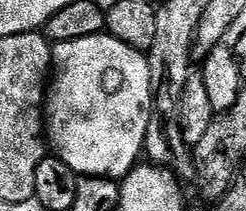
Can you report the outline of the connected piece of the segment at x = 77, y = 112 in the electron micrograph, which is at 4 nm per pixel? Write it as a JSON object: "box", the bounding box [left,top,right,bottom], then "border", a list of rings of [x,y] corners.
{"box":[44,33,154,181],"border":[[[109,33],[93,35],[92,37],[80,37],[80,41],[64,41],[63,43],[53,44],[52,78],[49,80],[48,90],[44,100],[44,130],[53,154],[57,156],[57,158],[62,159],[64,165],[71,167],[75,175],[79,177],[98,175],[101,179],[112,179],[115,181],[125,179],[126,176],[134,170],[139,160],[141,160],[138,158],[141,157],[142,146],[146,143],[146,130],[150,127],[150,111],[152,115],[153,107],[154,86],[150,80],[150,60],[143,52],[124,45],[124,41],[112,37]]]}

